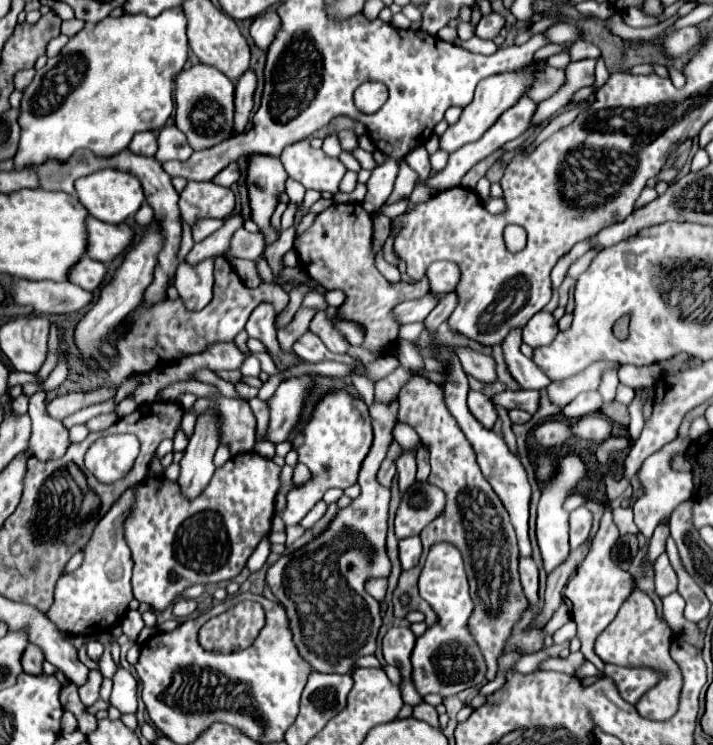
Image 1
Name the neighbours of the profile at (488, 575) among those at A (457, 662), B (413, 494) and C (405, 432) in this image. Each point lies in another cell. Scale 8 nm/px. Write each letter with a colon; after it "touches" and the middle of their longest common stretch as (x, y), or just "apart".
A: touches (471, 598)
B: touches (444, 506)
C: touches (413, 428)

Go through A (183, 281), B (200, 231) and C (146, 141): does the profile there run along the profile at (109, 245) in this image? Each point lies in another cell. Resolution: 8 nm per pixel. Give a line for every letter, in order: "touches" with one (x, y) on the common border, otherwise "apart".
A: apart
B: apart
C: apart

